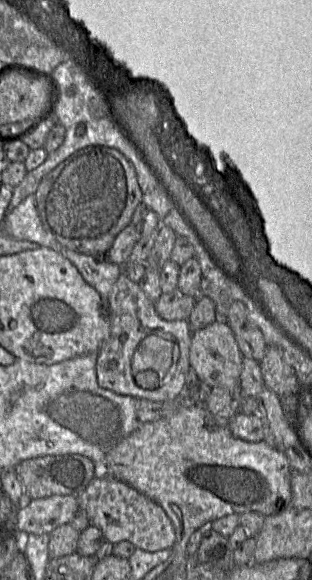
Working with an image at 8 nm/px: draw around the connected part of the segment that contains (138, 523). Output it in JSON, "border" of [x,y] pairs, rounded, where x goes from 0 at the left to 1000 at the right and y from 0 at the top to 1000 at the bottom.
{"border":[[[304,821],[247,853],[247,860],[288,903],[317,910],[333,931],[359,938],[413,933],[436,945],[474,952],[548,947],[558,938],[554,905],[519,874],[388,828]]]}

